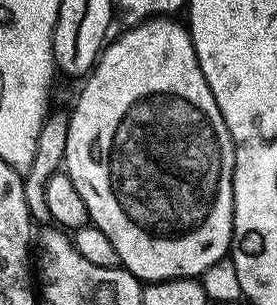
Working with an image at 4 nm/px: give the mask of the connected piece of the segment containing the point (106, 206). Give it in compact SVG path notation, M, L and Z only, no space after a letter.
M159 17L152 21L145 22L142 25L126 28L124 31L126 33L123 34L122 37L115 38L116 36L114 36L112 40L102 48L101 56L96 58L91 72L84 78L84 81L86 80L85 86L82 87L81 94L77 97L77 106L74 107L73 114L68 114L69 130L67 131L67 151L65 152L63 169L64 172L68 173L71 183L75 183L75 187L79 190L79 195L82 197L83 203L87 203L90 222L95 227L99 227L99 231L103 231L103 235L107 235L107 239L111 239L111 244L115 247L115 255L119 255L119 259L121 260L120 268L126 269L132 277L136 277L137 280L142 283L176 281L178 278L197 279L200 278L212 264L219 263L220 260L225 259L233 244L233 212L235 211L233 176L235 175L235 151L233 150L231 131L227 131L227 123L219 111L219 103L215 103L215 95L211 95L211 87L207 87L207 79L203 79L203 71L199 67L199 59L195 55L193 40L191 39L188 28L186 28L182 22L180 25L177 19Z

